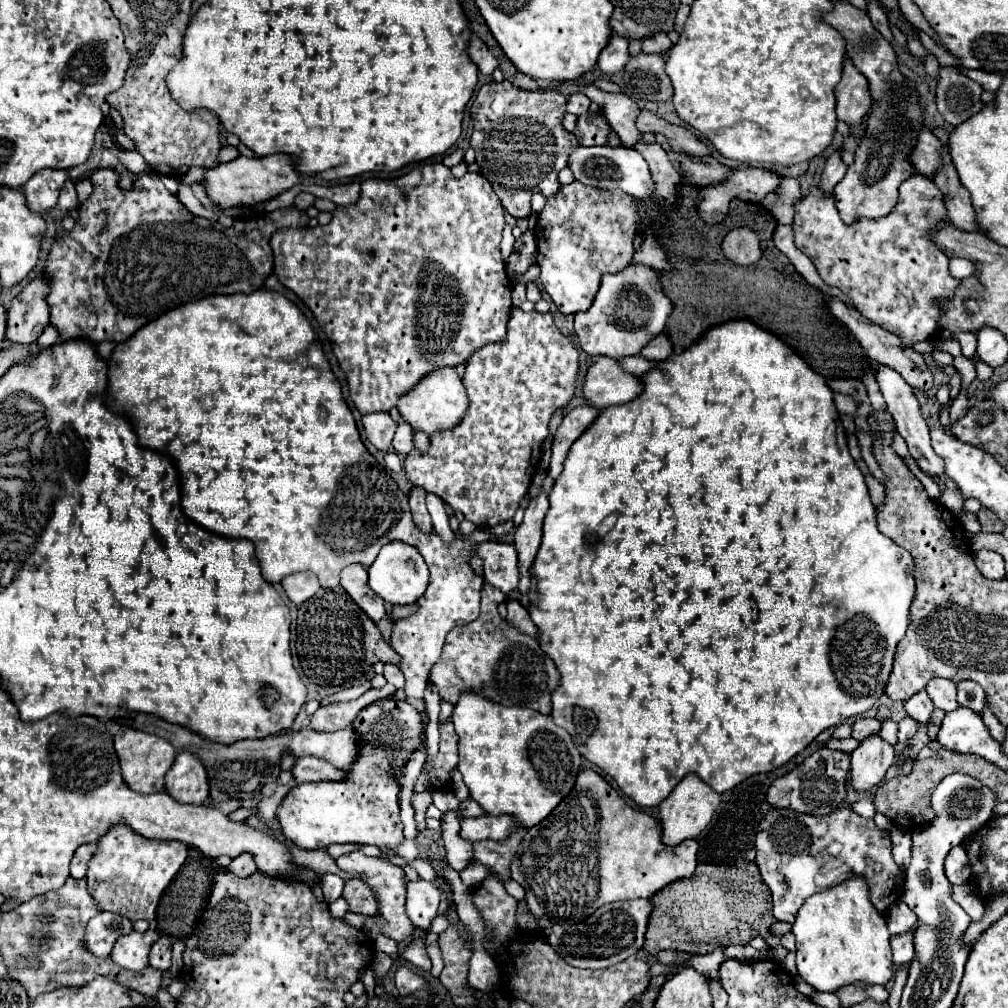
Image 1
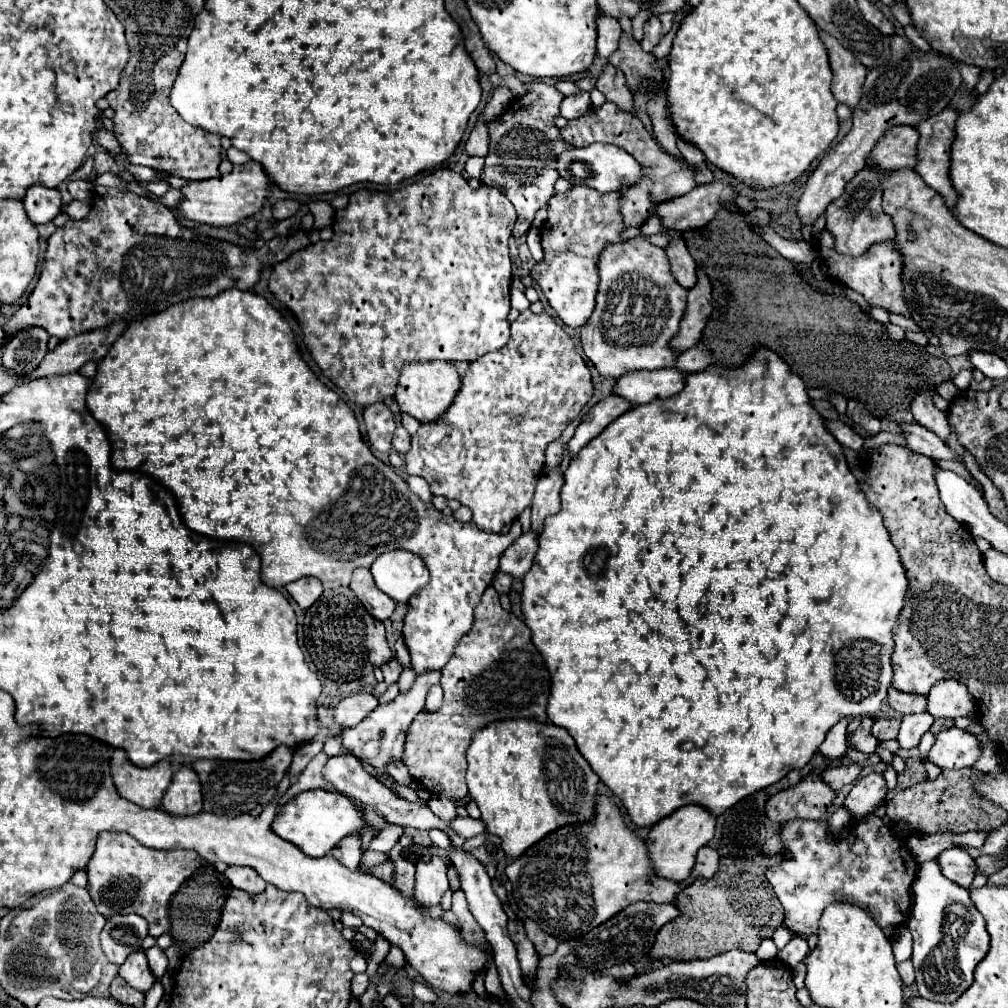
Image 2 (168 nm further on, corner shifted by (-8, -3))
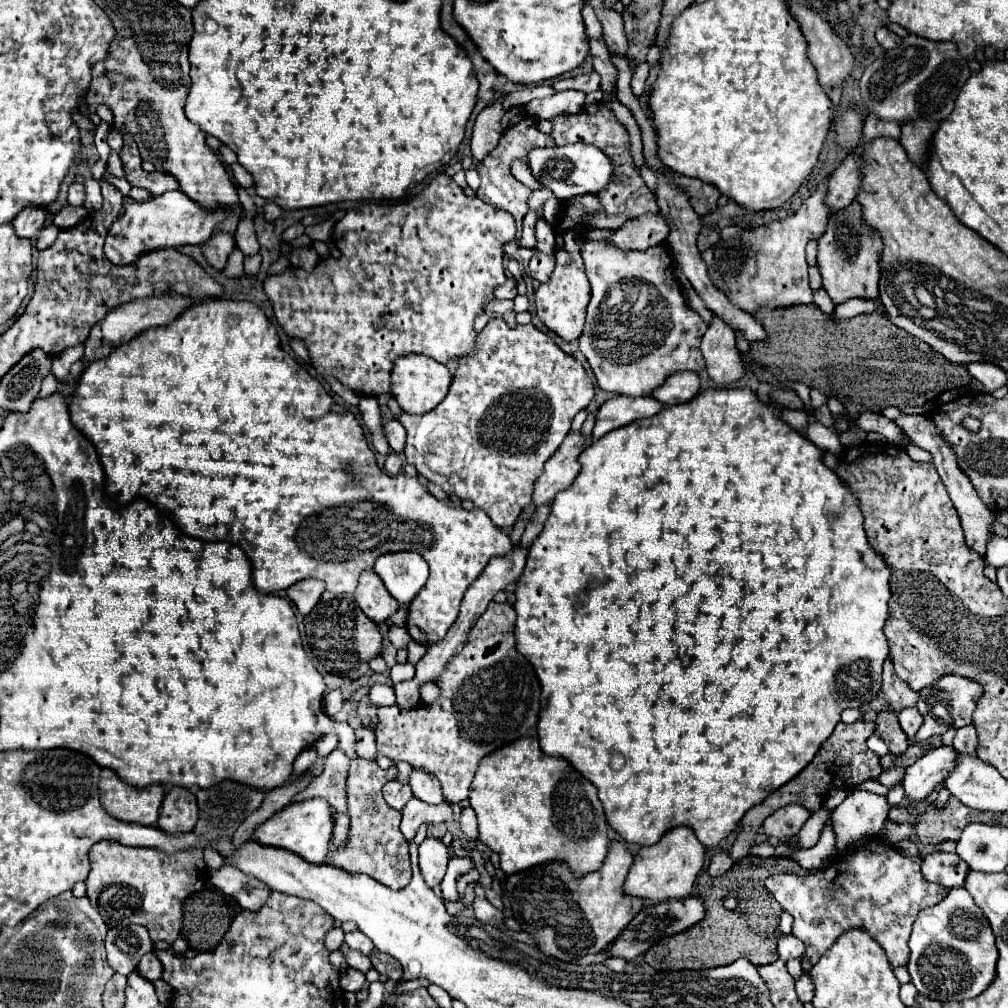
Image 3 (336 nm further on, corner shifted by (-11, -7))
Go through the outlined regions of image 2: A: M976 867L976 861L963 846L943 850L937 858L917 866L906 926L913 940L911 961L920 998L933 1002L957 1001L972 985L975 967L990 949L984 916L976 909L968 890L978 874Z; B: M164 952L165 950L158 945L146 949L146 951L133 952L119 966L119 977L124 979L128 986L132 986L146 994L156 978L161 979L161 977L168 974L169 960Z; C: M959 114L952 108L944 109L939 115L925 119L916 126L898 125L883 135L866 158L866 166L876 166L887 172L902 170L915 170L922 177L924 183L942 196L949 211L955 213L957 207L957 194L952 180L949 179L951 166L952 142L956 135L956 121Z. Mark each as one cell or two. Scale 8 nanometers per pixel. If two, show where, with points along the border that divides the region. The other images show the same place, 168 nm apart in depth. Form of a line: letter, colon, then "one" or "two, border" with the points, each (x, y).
A: two, border (937, 858), (936, 860), (939, 863), (941, 872), (947, 878), (967, 889)
B: two, border (145, 951), (149, 970), (157, 977)
C: two, border (915, 126), (918, 134), (915, 169)

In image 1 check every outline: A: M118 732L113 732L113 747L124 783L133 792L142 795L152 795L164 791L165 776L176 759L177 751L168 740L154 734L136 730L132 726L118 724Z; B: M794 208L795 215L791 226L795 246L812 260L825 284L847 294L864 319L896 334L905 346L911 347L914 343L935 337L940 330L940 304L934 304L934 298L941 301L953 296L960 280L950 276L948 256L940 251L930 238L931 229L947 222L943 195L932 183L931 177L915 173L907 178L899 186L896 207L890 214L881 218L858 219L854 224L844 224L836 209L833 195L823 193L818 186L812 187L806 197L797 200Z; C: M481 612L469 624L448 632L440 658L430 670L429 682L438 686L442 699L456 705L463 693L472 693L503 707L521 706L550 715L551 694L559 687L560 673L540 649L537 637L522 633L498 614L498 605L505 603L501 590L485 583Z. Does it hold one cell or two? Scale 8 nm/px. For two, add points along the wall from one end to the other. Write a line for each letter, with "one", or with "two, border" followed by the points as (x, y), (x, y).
A: one
B: one
C: one

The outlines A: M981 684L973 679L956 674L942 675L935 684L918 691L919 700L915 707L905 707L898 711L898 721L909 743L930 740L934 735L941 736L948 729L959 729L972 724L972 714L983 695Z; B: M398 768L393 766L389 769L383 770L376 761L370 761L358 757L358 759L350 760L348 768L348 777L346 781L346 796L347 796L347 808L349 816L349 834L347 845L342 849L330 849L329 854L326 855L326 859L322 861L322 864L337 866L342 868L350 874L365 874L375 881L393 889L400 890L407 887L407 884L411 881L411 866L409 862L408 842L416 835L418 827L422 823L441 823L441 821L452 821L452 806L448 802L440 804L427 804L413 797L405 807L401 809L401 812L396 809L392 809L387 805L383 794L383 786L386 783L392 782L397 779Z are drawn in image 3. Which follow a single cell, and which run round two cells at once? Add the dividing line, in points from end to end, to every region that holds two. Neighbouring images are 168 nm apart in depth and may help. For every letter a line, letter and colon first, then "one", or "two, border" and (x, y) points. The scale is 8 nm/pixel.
A: two, border (916, 706), (923, 722), (914, 734), (913, 742)
B: two, border (401, 812), (399, 829), (400, 833), (408, 841)

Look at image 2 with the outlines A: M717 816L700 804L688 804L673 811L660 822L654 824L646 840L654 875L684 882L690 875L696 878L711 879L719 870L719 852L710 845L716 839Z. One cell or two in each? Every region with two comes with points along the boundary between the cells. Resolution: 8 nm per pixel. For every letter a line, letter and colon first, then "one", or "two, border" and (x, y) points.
A: two, border (709, 845), (703, 846), (695, 854), (690, 870), (691, 874)

